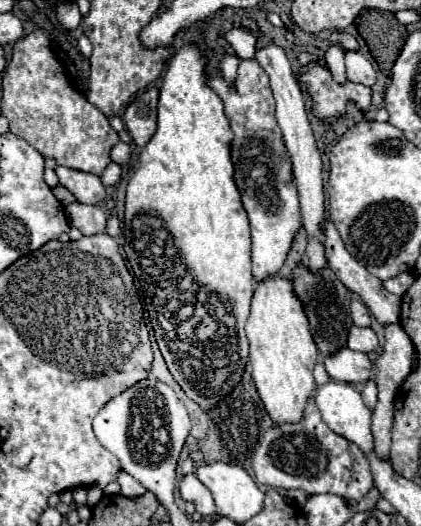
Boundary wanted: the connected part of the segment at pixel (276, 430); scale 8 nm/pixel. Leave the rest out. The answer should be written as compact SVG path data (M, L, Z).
M309 399L303 421L275 425L265 433L253 455L253 471L257 481L269 487L303 489L309 495L335 493L351 503L363 499L373 487L373 475L365 453L323 423L313 399Z

